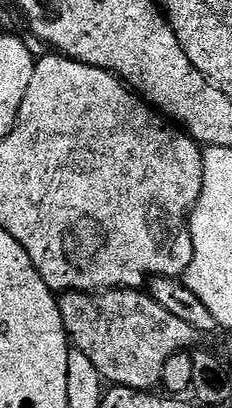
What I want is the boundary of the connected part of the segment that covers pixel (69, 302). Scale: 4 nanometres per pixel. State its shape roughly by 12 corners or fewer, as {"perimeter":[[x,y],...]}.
{"perimeter":[[133,288],[58,297],[108,385],[163,383],[201,334]]}

